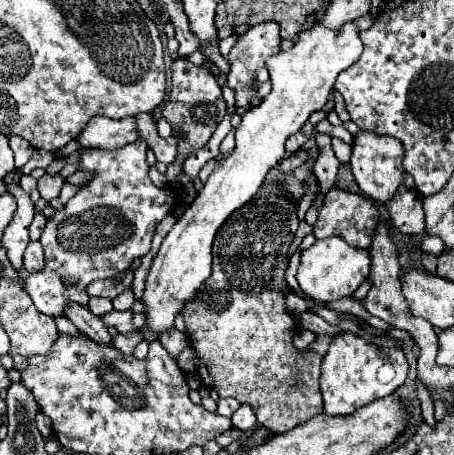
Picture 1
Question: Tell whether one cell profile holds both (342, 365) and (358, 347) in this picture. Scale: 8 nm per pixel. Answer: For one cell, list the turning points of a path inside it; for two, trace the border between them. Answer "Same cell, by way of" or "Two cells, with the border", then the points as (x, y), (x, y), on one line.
Same cell, by way of (358, 359)

